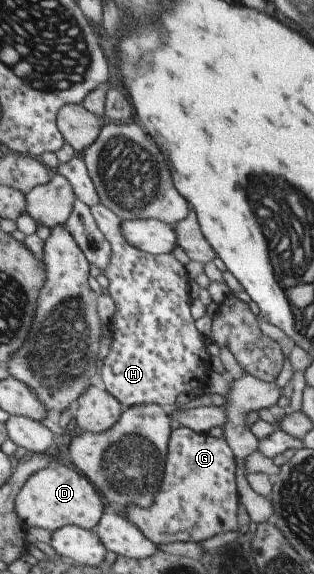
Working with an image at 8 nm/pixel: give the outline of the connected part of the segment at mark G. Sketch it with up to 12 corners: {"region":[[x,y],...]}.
{"region":[[171,434],[155,505],[123,513],[156,546],[238,531],[235,451]]}

